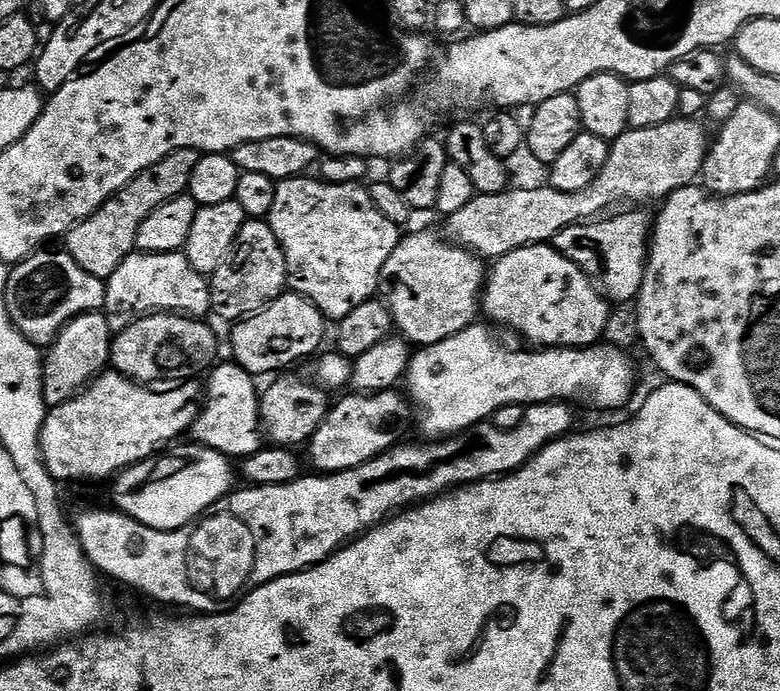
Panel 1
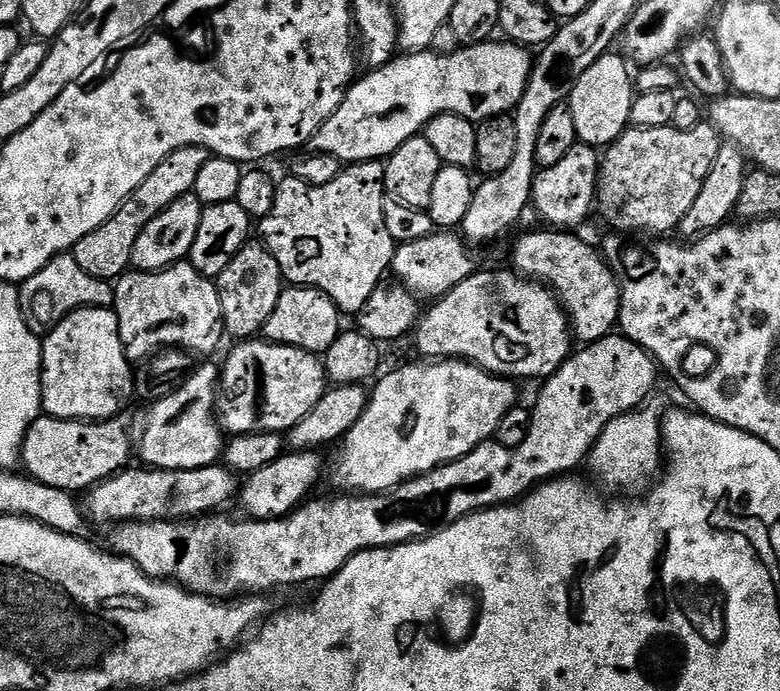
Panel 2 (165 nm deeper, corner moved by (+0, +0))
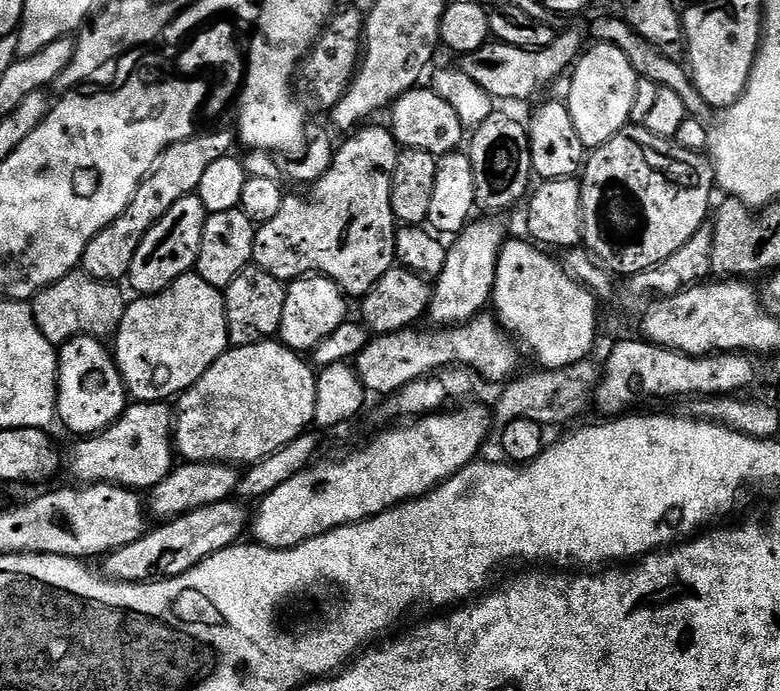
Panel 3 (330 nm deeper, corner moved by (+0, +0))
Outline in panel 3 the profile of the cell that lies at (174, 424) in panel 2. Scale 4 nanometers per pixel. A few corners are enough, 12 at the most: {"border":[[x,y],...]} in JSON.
{"border":[[132,402],[76,440],[73,481],[150,490],[174,467],[174,412]]}

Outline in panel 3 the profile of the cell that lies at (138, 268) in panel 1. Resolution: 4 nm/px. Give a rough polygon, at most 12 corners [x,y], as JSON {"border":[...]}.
{"border":[[197,276],[125,307],[127,395],[171,401],[230,347],[223,291]]}

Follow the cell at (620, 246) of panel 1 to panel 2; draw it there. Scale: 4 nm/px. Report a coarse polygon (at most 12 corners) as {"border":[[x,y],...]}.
{"border":[[528,232],[515,271],[553,289],[580,342],[617,327],[613,265],[576,234]]}

